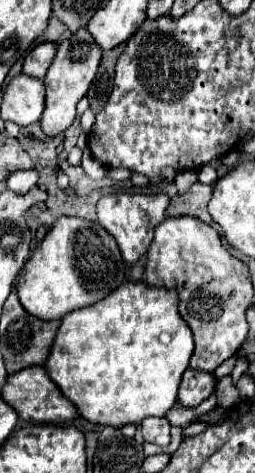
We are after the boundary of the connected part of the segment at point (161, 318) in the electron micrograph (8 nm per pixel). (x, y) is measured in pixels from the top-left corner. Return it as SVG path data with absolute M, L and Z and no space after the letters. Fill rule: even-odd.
M127 281L103 301L71 311L61 319L45 369L87 421L111 427L127 423L139 425L145 417L163 417L175 405L181 375L189 367L193 355L191 327L179 317L177 301L175 289L151 287L145 281Z

